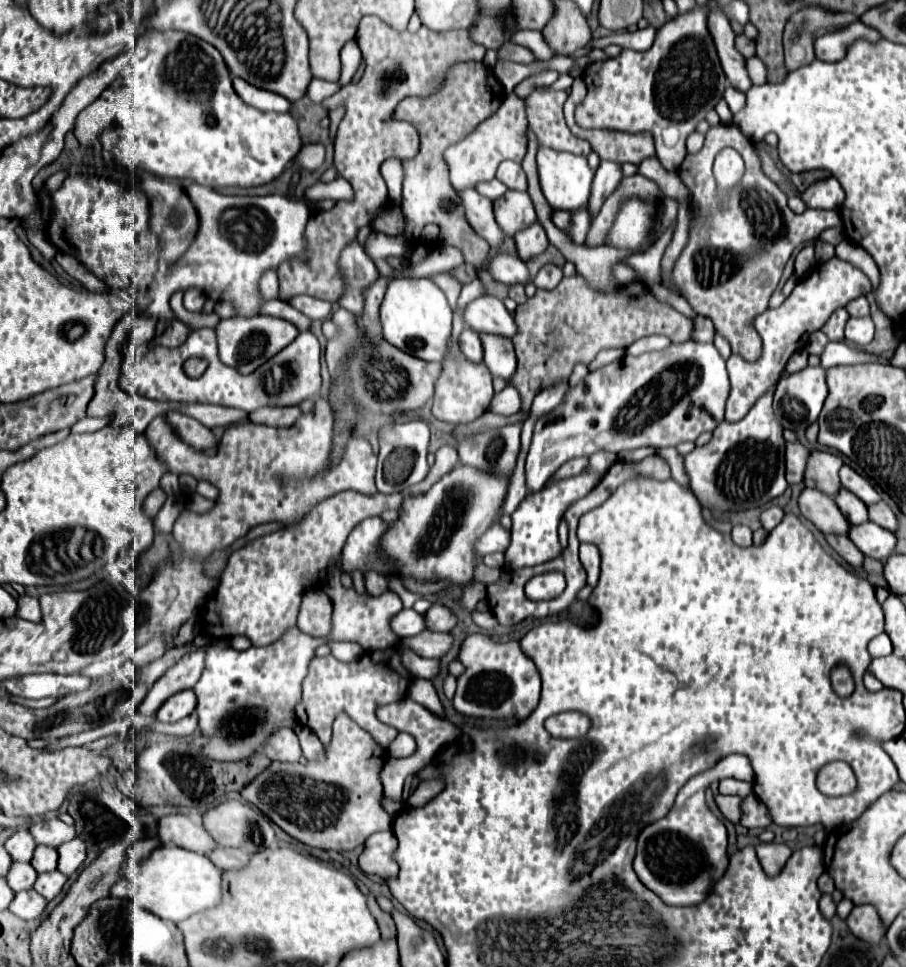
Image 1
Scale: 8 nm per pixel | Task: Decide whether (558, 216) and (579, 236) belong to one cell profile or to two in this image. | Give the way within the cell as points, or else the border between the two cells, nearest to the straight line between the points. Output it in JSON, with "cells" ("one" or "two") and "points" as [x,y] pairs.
{"cells":"two","points":[[568,232],[569,227],[572,225],[572,214]]}

